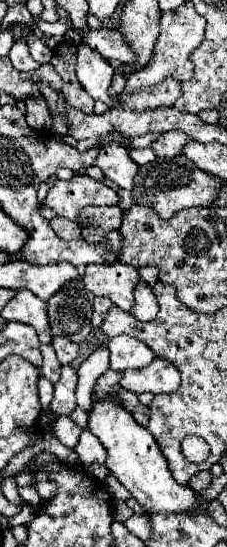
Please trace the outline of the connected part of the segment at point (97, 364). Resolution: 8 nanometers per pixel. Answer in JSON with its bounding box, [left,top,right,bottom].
[76,346,108,412]

